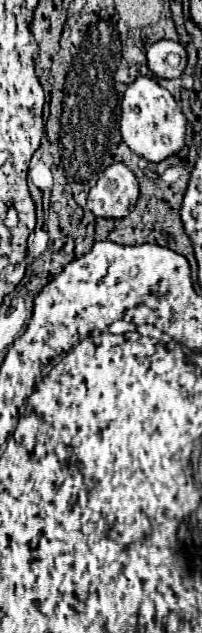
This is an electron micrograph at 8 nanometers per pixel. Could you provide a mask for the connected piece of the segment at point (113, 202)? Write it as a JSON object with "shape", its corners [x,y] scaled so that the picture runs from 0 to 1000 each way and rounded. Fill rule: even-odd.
{"shape":[[[599,256],[550,259],[441,300],[431,332],[500,344],[619,344],[668,325],[688,294],[668,275]]]}

